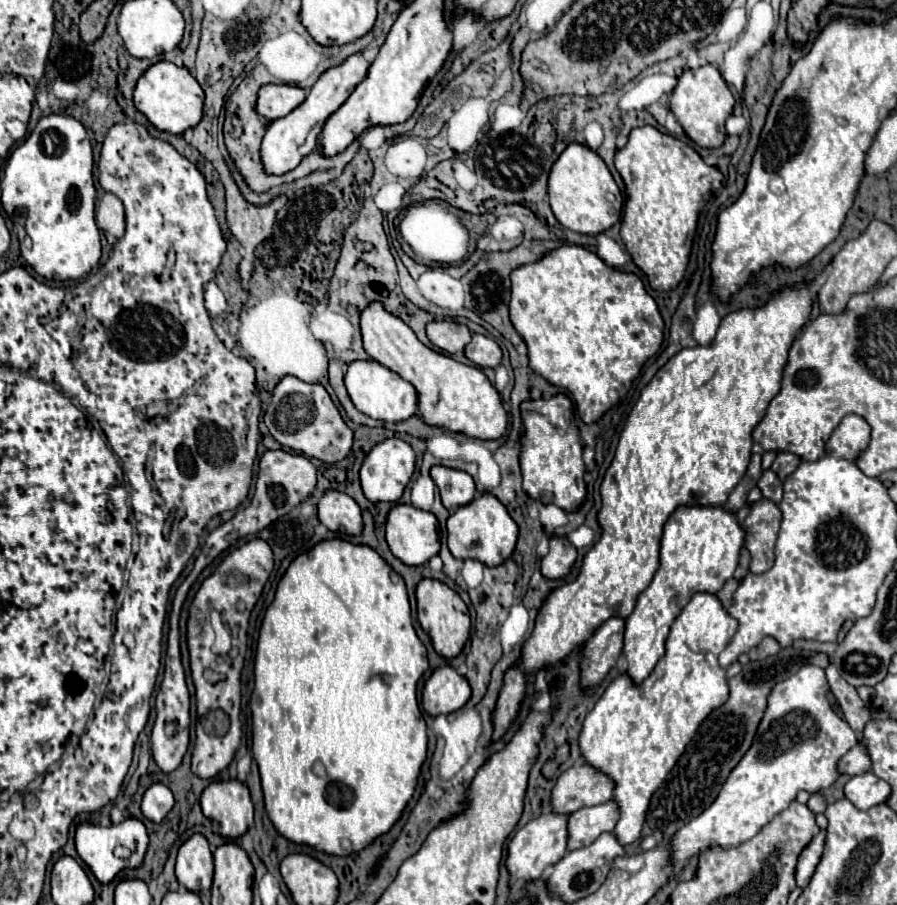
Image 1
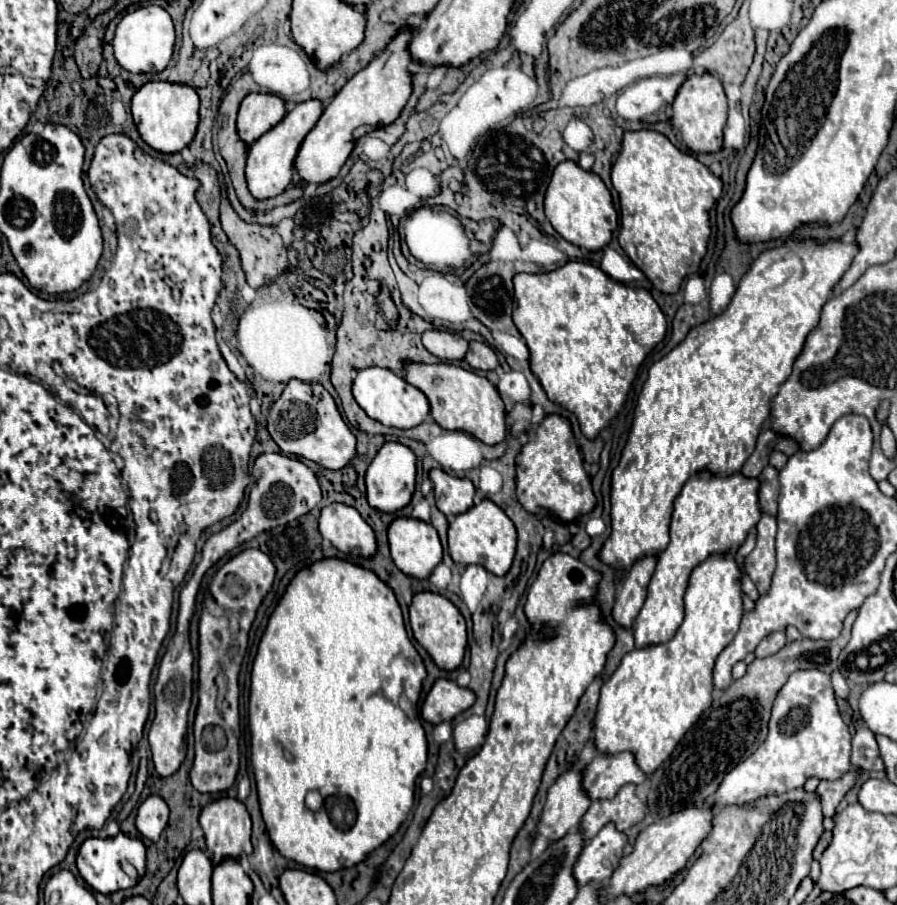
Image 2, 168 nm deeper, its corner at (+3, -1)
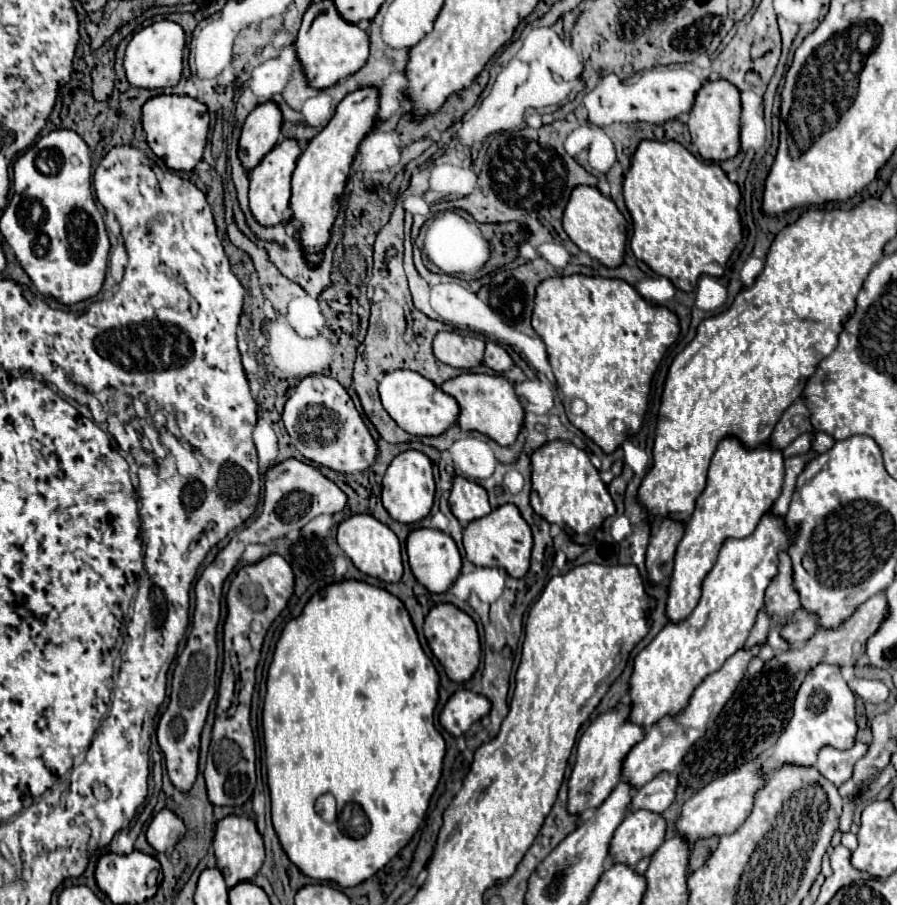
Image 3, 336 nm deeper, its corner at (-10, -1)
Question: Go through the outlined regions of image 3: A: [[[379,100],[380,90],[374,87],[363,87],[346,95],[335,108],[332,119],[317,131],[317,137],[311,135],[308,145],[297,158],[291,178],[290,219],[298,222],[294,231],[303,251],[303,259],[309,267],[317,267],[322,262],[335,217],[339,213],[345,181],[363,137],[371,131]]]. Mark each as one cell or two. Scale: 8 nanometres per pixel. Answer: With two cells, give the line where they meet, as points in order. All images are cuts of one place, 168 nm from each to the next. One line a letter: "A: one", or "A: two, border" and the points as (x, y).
A: one

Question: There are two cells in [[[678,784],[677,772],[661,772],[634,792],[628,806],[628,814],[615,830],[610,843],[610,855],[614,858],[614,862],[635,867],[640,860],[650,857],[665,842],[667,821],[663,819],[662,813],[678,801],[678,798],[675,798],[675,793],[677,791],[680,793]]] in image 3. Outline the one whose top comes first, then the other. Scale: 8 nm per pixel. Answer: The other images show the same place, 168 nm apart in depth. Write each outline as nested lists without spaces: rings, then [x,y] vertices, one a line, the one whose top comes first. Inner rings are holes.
[[[677,772],[659,773],[652,781],[634,792],[628,812],[648,809],[652,813],[662,814],[671,804],[678,801],[678,798],[675,798],[675,793],[680,793],[678,784]]]
[[[648,809],[630,811],[615,830],[610,843],[610,855],[616,863],[635,867],[640,860],[650,857],[665,842],[665,831],[667,831],[667,821],[663,819],[662,814],[652,813]]]

